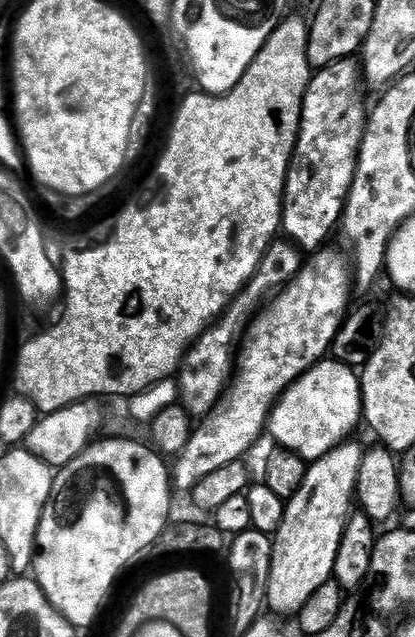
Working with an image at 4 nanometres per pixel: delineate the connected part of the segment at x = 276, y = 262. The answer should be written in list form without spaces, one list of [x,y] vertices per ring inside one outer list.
[[[275,239],[267,247],[255,275],[229,303],[229,308],[209,326],[185,354],[179,366],[179,401],[190,418],[202,419],[222,404],[223,394],[235,376],[235,354],[263,306],[285,288],[303,268],[302,252],[288,239]]]

